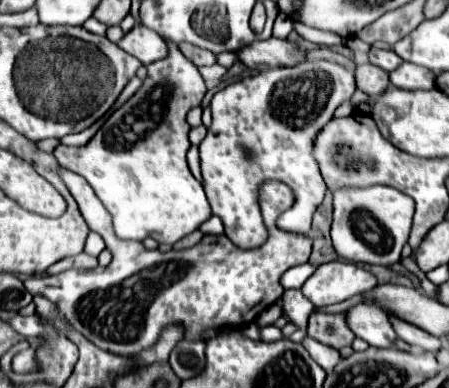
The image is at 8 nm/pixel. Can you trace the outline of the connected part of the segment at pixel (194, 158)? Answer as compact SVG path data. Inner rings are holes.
M195 145L189 149L189 153L187 153L187 159L189 159L189 169L191 169L193 177L202 183L202 174L201 171L199 171L199 151L197 151L197 147L195 147Z

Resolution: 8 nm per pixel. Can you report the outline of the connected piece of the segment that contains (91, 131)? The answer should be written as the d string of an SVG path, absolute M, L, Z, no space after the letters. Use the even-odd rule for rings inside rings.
M93 123L89 129L81 131L81 133L71 133L71 135L65 135L61 139L61 145L69 145L69 147L83 147L91 141L91 137L97 133L97 129L101 127L101 123Z

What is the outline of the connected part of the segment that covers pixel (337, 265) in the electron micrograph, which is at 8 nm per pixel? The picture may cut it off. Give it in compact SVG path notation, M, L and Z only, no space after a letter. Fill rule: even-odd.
M331 261L319 265L317 271L303 283L301 291L315 307L325 307L341 303L357 293L365 293L375 285L375 275L363 267L345 261Z

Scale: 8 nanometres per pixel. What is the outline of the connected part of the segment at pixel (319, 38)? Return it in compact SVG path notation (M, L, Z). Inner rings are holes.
M294 22L294 30L305 40L314 42L318 45L340 45L345 43L345 39L331 32L321 31L312 27L308 27L302 23Z

